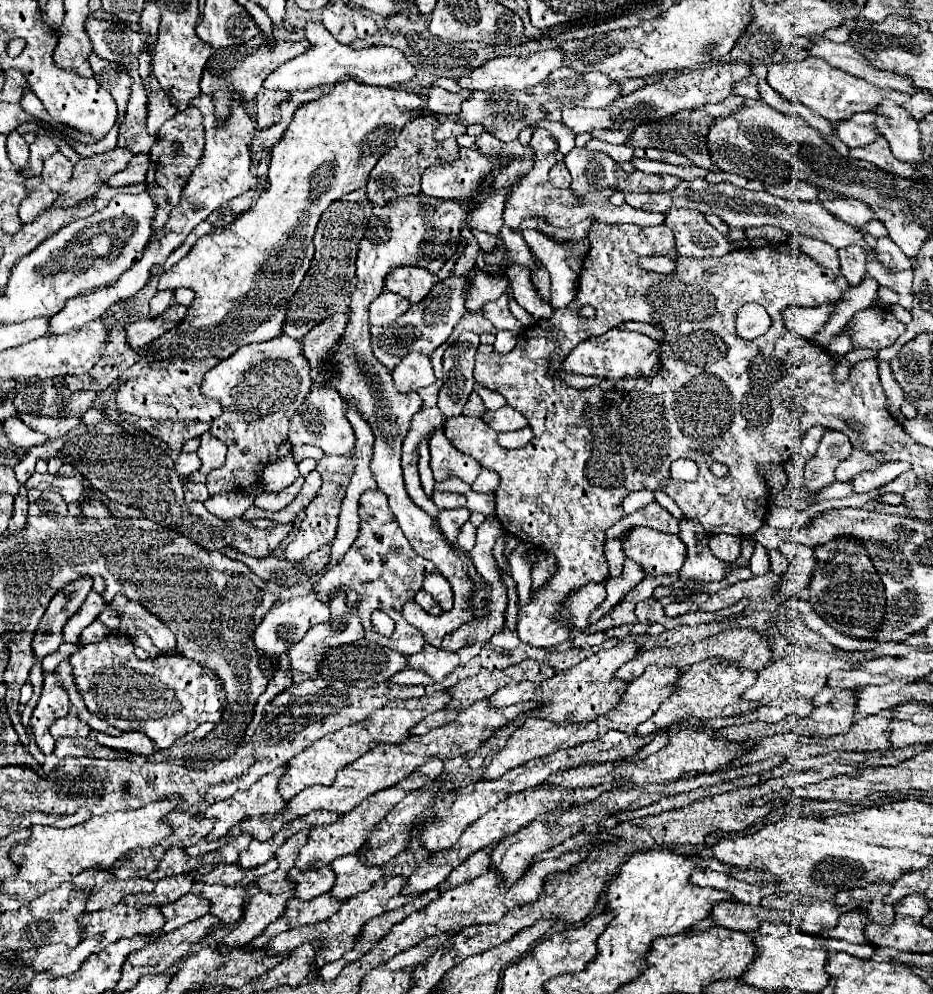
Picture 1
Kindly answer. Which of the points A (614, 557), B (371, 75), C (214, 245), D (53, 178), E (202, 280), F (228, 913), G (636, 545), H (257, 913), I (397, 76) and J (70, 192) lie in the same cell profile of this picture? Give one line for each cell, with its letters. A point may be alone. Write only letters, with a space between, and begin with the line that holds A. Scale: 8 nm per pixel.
A
B I
C E
D
F
G
H
J

